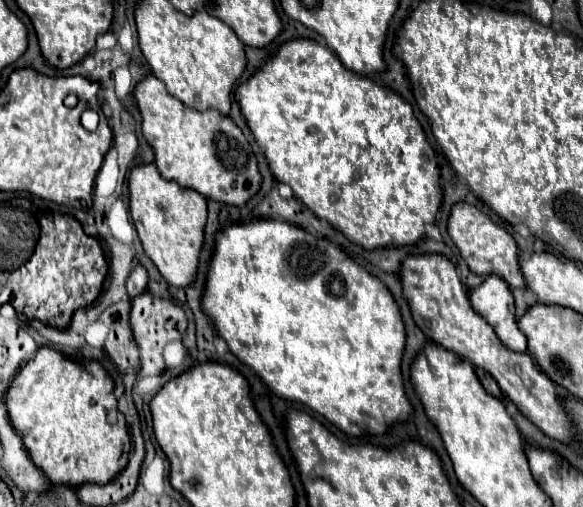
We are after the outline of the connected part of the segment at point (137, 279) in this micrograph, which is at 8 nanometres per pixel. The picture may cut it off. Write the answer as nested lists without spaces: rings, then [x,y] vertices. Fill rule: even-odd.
[[[136,265],[134,271],[130,273],[128,281],[126,281],[126,291],[128,291],[128,297],[134,299],[136,295],[142,295],[146,291],[146,283],[148,283],[148,273],[142,265]]]

